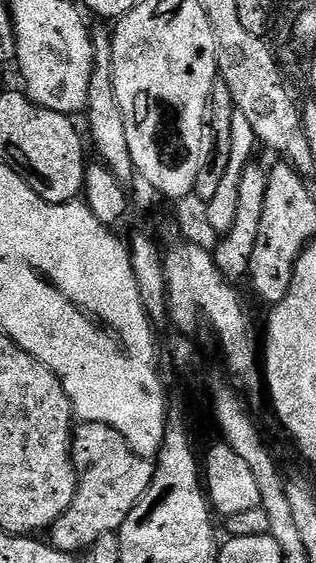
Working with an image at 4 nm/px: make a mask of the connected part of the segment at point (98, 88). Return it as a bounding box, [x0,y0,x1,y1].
[86,27,138,182]

